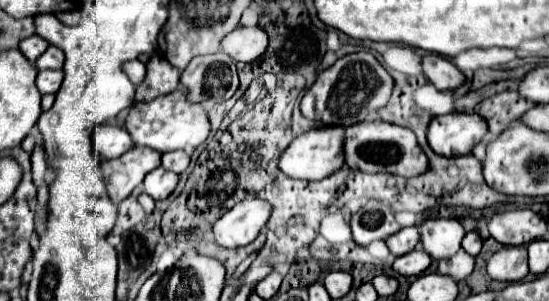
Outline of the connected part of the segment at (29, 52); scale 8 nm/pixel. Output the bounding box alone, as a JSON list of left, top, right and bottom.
[19,34,47,62]

